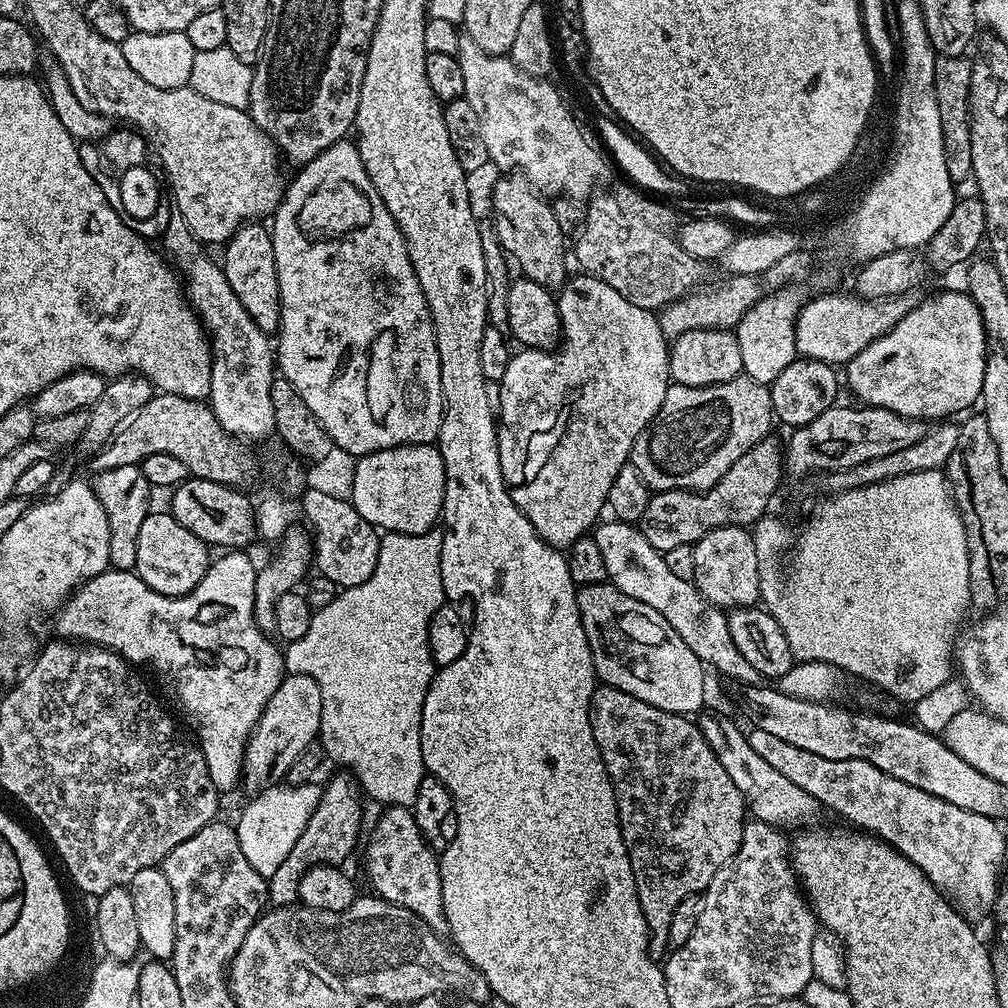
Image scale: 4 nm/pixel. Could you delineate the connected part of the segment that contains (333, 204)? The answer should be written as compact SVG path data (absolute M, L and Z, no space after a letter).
M345 138L332 145L324 152L314 157L311 162L303 165L299 169L300 172L296 176L293 184L287 185L284 197L280 200L280 205L276 208L274 215L270 220L270 235L272 245L274 246L274 266L278 266L278 294L280 295L280 327L278 329L278 337L280 341L275 341L274 355L275 363L278 365L278 372L283 379L290 382L290 386L294 386L294 390L298 390L298 394L302 398L302 402L306 402L306 406L310 406L310 410L314 414L314 418L318 418L318 422L330 434L333 445L337 449L340 448L344 452L349 452L352 458L359 458L377 452L378 450L386 450L387 448L397 448L403 444L431 444L440 435L440 427L442 426L442 414L444 413L444 399L442 398L442 370L438 362L438 346L436 345L436 331L432 325L432 315L428 309L426 298L422 294L422 286L418 286L418 278L414 274L414 266L410 262L410 254L408 253L408 244L404 241L404 236L400 233L400 228L396 225L396 220L390 214L390 210L386 210L386 206L382 202L382 198L378 194L378 190L374 186L374 182L370 182L370 174L366 174L366 166L362 166L362 158L360 151L357 150L355 143L351 139Z

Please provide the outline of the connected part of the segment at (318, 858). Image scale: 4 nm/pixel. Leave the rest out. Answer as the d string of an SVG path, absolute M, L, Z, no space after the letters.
M340 775L344 776L336 776L328 785L323 785L320 801L314 814L310 814L310 822L306 822L306 830L298 834L298 842L294 842L290 854L286 854L282 866L278 866L278 870L274 870L274 874L267 877L268 900L273 905L295 905L298 900L298 886L311 868L316 868L320 864L343 865L343 860L355 848L356 839L360 836L362 789L351 775Z

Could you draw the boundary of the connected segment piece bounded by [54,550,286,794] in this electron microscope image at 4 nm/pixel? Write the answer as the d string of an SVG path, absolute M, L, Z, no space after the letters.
M228 550L220 557L213 559L208 565L206 574L202 578L202 582L198 582L198 586L193 592L186 596L163 596L154 590L150 590L150 586L146 586L146 582L142 582L142 578L137 576L135 571L117 572L109 570L98 574L94 578L90 578L85 584L80 585L63 604L60 605L55 613L54 621L56 620L57 637L67 638L72 642L83 642L93 645L98 648L110 648L119 656L127 660L133 666L141 666L140 664L149 664L170 687L176 691L176 696L180 699L180 704L184 707L184 712L188 715L190 723L196 727L195 739L198 741L200 753L206 758L206 770L210 774L210 782L214 782L217 792L227 794L232 787L239 785L242 780L242 769L244 766L244 747L248 744L248 738L252 731L256 728L256 723L259 722L260 716L264 712L266 702L270 702L270 698L274 694L274 690L278 690L281 680L286 675L284 666L284 658L281 649L276 649L277 641L269 638L261 628L256 625L254 618L254 582L258 571L257 565L252 565L252 560L240 550Z

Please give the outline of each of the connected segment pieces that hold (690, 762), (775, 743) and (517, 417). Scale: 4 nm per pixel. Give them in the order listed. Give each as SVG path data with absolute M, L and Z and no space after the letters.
M600 686L592 694L588 721L616 792L622 838L634 870L642 918L646 918L648 957L660 962L669 951L670 918L674 918L678 902L703 893L714 874L734 858L746 823L744 799L738 794L738 786L730 782L730 774L726 774L722 762L714 758L714 750L710 750L706 738L700 733L699 723L689 717L658 710L642 702L642 698L634 698L634 694L626 694L617 688Z
M753 727L747 733L750 746L755 753L765 762L770 762L774 770L780 771L783 776L790 778L794 786L802 786L806 794L814 794L818 802L823 804L829 813L837 812L849 820L849 825L863 830L873 836L879 836L892 848L897 848L905 858L914 862L922 874L926 874L928 881L965 917L973 918L993 909L998 891L998 879L1001 877L1000 862L1004 858L1004 832L997 821L982 814L971 813L959 806L951 805L934 794L928 794L925 790L910 786L907 782L899 781L890 774L878 770L878 767L870 762L850 760L835 761L822 758L821 755L812 754L807 750L800 750L789 742L782 742L776 735L766 734L765 731Z
M587 274L573 275L558 292L560 305L560 331L562 339L555 350L542 348L524 348L513 355L510 366L506 366L506 374L498 382L500 388L500 400L498 396L498 458L502 466L504 481L508 484L508 492L512 495L514 506L526 514L526 518L534 526L534 530L547 542L551 548L567 550L572 544L581 538L587 537L593 531L594 525L601 519L600 511L605 511L610 485L614 478L618 478L618 470L622 470L624 464L629 463L634 442L643 434L644 429L658 414L662 402L666 398L666 390L670 383L668 375L668 349L669 337L662 334L660 321L655 311L634 306L614 286L606 286L596 276Z

